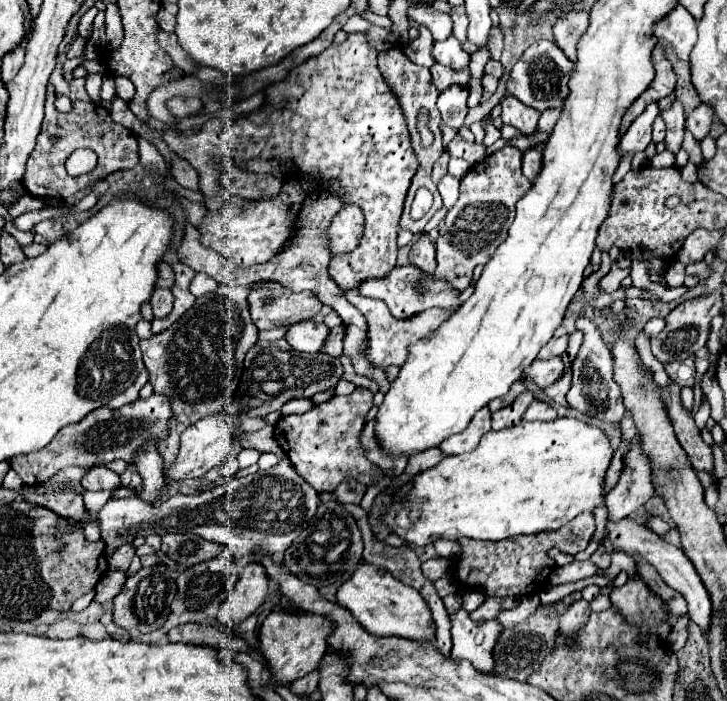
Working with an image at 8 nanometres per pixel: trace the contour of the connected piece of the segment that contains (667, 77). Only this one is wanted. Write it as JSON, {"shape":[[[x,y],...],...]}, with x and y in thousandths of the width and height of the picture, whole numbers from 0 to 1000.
{"shape":[[[901,68],[898,71],[898,97],[901,97],[901,111],[895,114],[893,126],[862,154],[862,160],[857,163],[857,171],[854,171],[854,180],[851,180],[851,191],[860,191],[862,183],[868,180],[868,174],[895,148],[895,146],[904,146],[915,137],[920,137],[926,128],[928,128],[928,106],[923,100],[923,91],[920,86],[912,80],[912,71],[909,68]]]}

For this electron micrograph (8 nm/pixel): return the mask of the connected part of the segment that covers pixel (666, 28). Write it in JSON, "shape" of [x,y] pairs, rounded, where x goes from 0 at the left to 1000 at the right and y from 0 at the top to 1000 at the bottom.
{"shape":[[[931,6],[917,23],[901,31],[898,49],[923,60],[928,77],[948,91],[950,66],[959,60],[959,31],[937,6]]]}

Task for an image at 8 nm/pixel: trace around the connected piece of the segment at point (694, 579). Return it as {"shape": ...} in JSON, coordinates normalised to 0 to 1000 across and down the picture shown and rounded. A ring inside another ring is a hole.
{"shape":[[[854,739],[854,742],[835,742],[832,748],[832,767],[838,770],[838,776],[846,785],[857,785],[862,793],[882,793],[887,796],[895,807],[901,807],[901,813],[906,816],[906,822],[912,825],[912,830],[917,830],[917,836],[923,836],[926,842],[937,845],[948,862],[948,879],[953,887],[959,887],[967,902],[972,902],[972,893],[978,887],[978,856],[972,842],[967,839],[967,830],[956,813],[956,807],[950,805],[950,799],[942,793],[942,787],[937,782],[928,782],[926,776],[917,776],[906,762],[901,762],[895,753],[876,748],[868,739]]]}

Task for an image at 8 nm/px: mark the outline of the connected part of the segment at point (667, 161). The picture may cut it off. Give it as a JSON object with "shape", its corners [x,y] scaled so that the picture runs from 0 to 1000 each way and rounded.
{"shape":[[[920,215],[902,220],[893,228],[893,235],[898,240],[922,238],[928,233],[928,221]]]}

